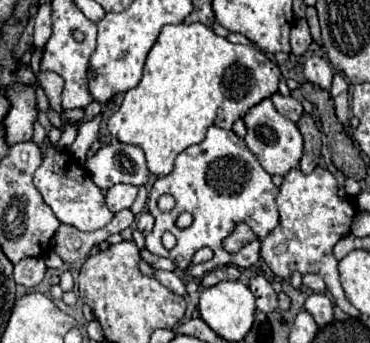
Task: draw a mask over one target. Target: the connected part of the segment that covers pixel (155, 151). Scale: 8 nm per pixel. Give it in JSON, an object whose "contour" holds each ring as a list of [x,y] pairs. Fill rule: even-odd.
{"contour":[[[168,24],[162,28],[156,44],[152,46],[146,66],[144,66],[144,78],[140,80],[138,88],[144,94],[138,94],[136,88],[128,90],[120,110],[114,112],[108,120],[110,134],[118,138],[124,144],[134,144],[144,150],[148,170],[154,176],[166,176],[174,168],[174,158],[186,150],[192,144],[198,144],[204,140],[204,134],[210,126],[218,126],[224,130],[230,130],[232,124],[238,118],[244,118],[244,114],[256,106],[260,100],[270,98],[274,92],[278,92],[278,80],[280,70],[278,66],[262,56],[254,46],[244,44],[232,44],[226,38],[214,34],[214,30],[206,28],[204,24]]]}

